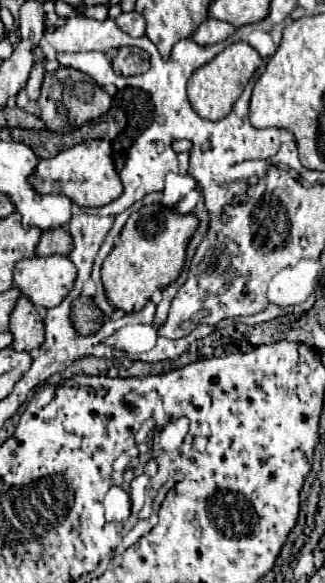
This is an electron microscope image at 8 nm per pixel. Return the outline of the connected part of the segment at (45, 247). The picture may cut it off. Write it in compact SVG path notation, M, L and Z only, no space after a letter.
M58 227L58 229L50 229L50 231L44 231L42 237L40 237L40 243L36 247L36 255L70 255L70 247L72 245L72 239L70 239L70 233L66 231L66 227Z

